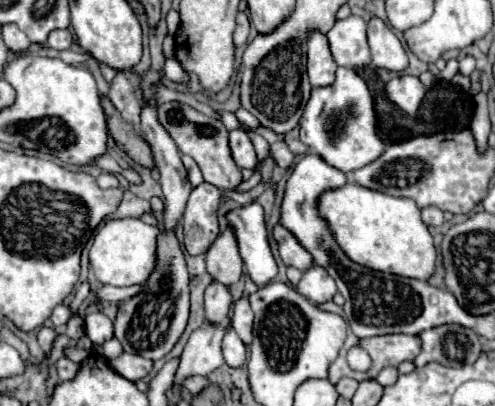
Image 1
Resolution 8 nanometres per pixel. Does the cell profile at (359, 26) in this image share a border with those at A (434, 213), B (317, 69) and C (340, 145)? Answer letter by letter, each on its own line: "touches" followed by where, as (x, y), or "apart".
A: apart
B: touches (331, 50)
C: touches (349, 67)

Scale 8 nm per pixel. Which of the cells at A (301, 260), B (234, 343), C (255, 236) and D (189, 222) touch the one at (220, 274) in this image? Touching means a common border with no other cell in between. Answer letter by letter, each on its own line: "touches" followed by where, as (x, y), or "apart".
A: apart
B: apart
C: touches (237, 246)
D: touches (211, 244)

